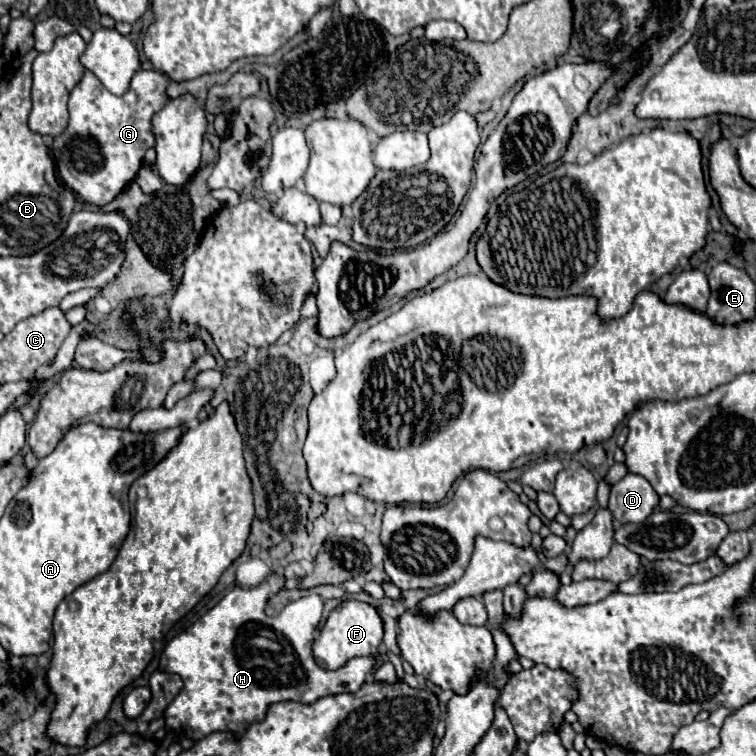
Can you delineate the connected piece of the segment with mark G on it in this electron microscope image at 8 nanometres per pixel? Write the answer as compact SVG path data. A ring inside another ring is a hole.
M140 69L132 77L128 91L118 97L94 73L86 71L70 93L68 127L52 141L52 159L62 183L90 205L108 205L136 177L144 153L154 147L152 115L166 105L168 83L160 71Z

